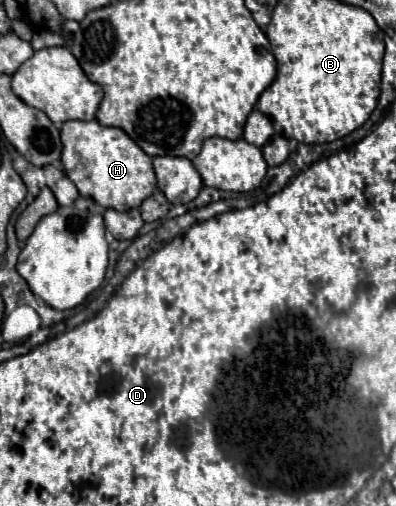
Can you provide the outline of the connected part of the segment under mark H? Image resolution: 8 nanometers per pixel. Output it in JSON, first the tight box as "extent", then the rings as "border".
{"extent":[62,119,156,211],"border":[[[96,119],[94,121],[66,121],[62,125],[62,165],[66,177],[74,181],[82,197],[92,199],[96,205],[104,209],[128,211],[140,207],[146,197],[150,197],[156,189],[156,177],[152,169],[152,157],[148,157],[122,129],[118,127],[102,127]]]}

